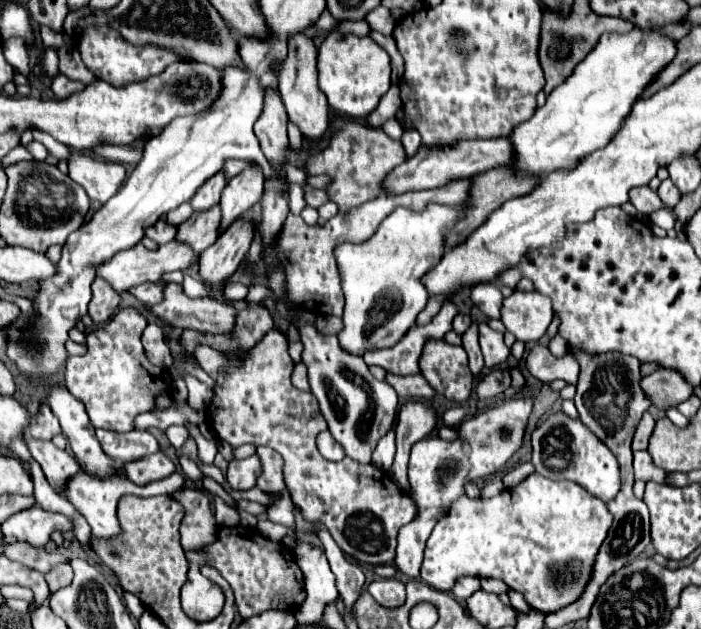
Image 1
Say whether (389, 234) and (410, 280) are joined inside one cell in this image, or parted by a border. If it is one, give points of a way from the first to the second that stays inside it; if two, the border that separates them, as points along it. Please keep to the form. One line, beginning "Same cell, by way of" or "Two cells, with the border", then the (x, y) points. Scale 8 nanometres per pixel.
Same cell, by way of (396, 277), (410, 282)

